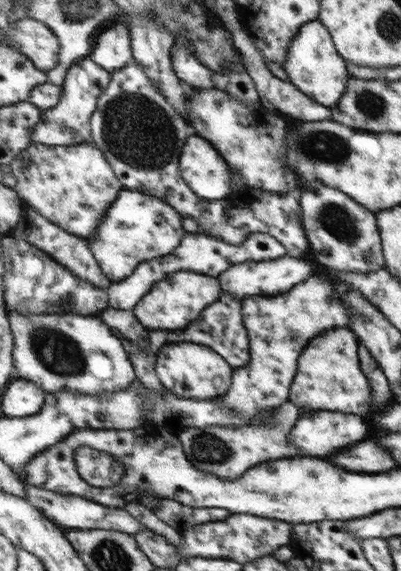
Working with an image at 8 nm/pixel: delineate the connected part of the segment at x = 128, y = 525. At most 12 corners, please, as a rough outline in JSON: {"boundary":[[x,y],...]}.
{"boundary":[[28,486],[30,503],[68,529],[133,534],[145,527],[126,509]]}

